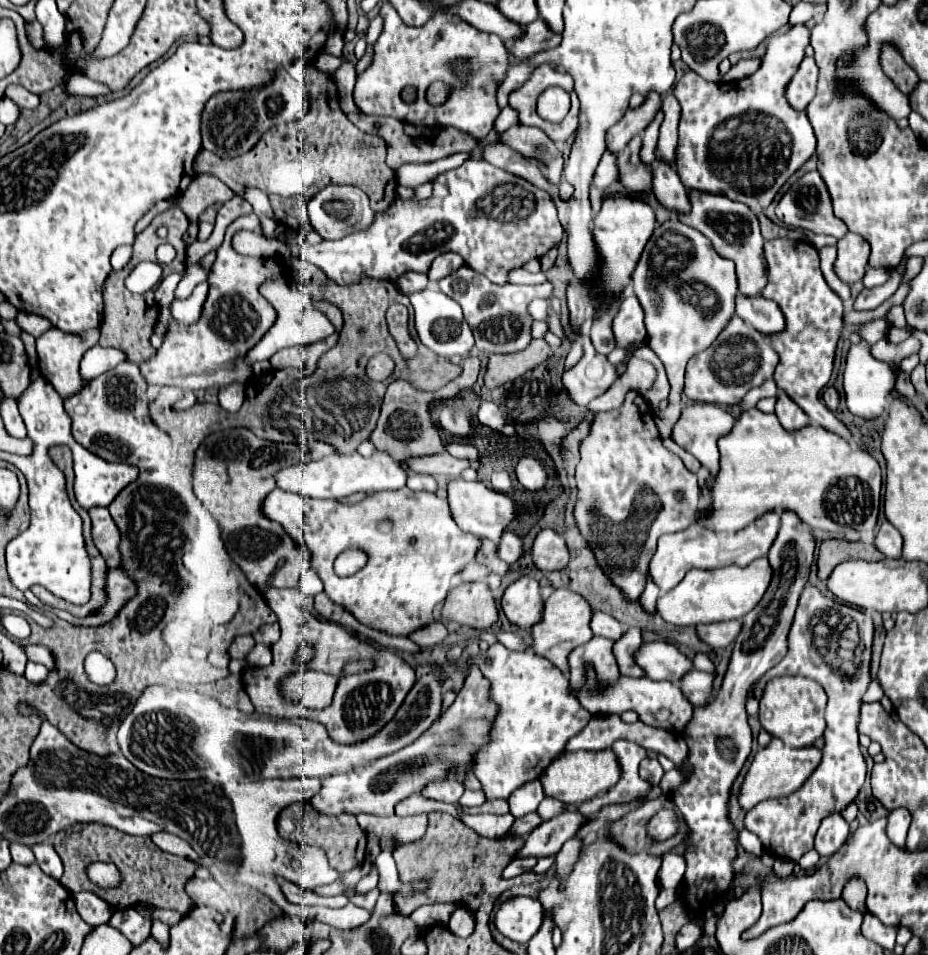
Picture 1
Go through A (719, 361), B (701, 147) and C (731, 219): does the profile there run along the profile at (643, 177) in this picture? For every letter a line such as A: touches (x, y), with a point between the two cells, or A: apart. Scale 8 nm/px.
A: apart
B: apart
C: apart

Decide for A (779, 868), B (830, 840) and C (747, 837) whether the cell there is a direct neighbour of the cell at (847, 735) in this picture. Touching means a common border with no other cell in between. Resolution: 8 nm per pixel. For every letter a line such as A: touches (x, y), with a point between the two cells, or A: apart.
A: touches (786, 859)
B: touches (820, 824)
C: touches (757, 836)

